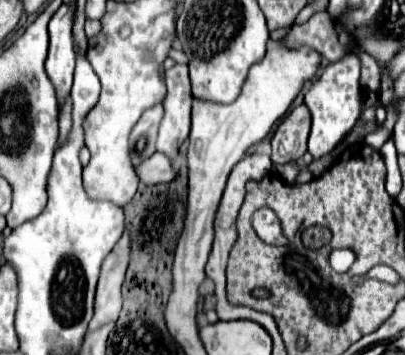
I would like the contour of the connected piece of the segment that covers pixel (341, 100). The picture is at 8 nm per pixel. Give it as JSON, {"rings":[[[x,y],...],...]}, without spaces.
{"rings":[[[349,52],[343,60],[329,64],[323,68],[321,76],[315,78],[311,88],[305,94],[305,104],[311,112],[311,134],[309,134],[309,154],[317,160],[329,154],[353,128],[355,120],[361,114],[361,86],[359,86],[359,74],[361,74],[361,62],[359,58]]]}

